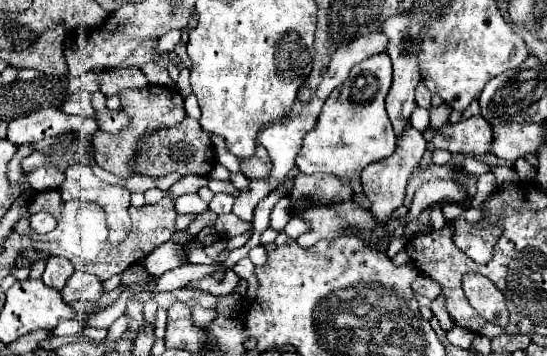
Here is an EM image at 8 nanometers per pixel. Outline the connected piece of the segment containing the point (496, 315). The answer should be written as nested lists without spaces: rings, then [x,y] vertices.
[[[466,273],[462,281],[462,289],[470,301],[470,305],[488,321],[494,325],[508,325],[508,309],[504,303],[504,295],[496,289],[496,285],[478,275],[478,273]]]

